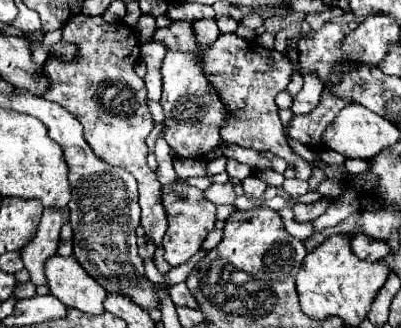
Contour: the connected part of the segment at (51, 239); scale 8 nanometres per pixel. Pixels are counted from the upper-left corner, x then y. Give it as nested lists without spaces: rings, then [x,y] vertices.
[[[45,208],[35,238],[27,246],[21,248],[21,252],[19,252],[21,260],[35,286],[47,284],[45,274],[43,274],[43,262],[55,254],[57,244],[59,244],[59,230],[67,222],[69,222],[67,208],[63,208],[63,210],[61,208]]]

